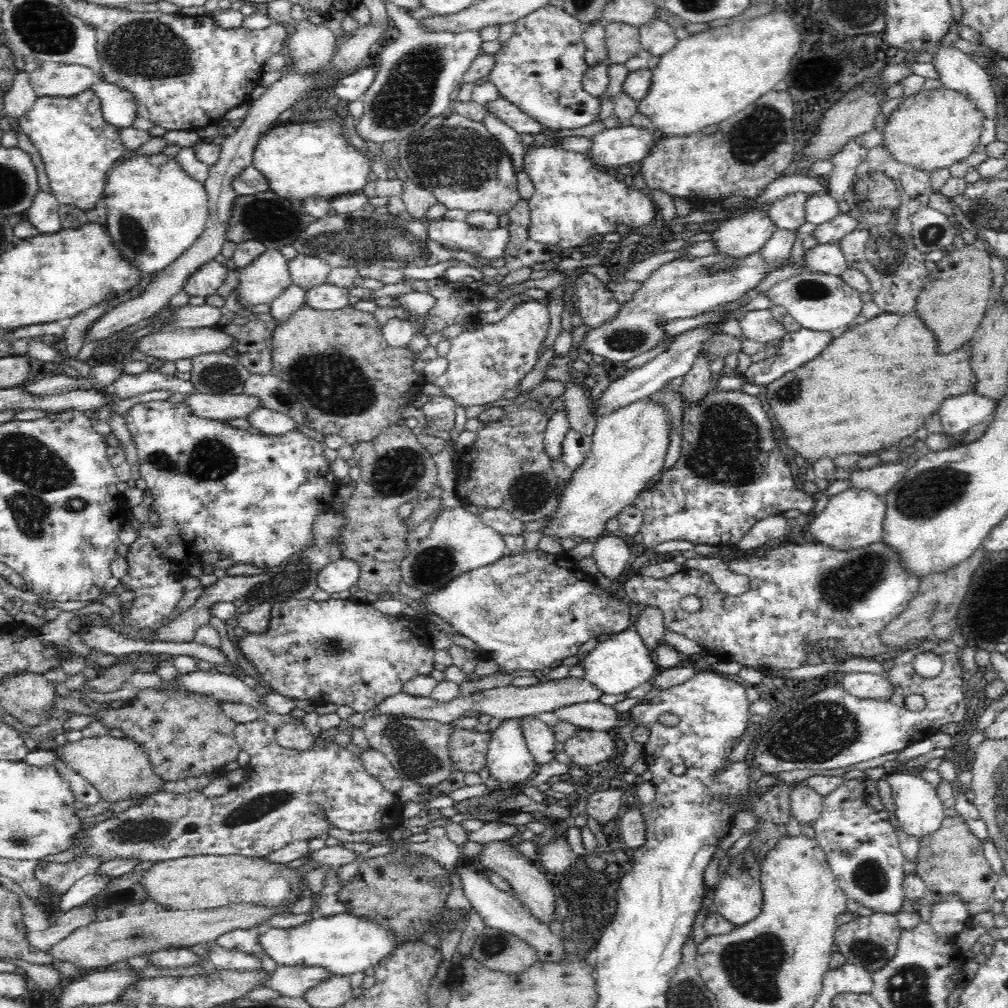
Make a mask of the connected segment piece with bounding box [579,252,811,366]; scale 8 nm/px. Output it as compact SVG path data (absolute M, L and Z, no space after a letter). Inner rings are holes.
M760 252L733 257L728 253L716 253L695 259L671 260L650 274L632 298L608 315L596 328L586 334L579 350L604 358L610 366L619 365L650 351L666 336L666 326L678 320L690 320L700 314L718 310L719 306L740 300L755 291L764 280L782 270L807 270L811 267L807 252L798 260L790 255L782 262L764 259Z

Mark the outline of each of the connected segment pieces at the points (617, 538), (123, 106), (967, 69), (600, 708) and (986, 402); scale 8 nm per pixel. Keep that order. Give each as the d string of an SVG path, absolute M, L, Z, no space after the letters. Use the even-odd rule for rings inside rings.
M605 533L597 536L593 557L596 559L599 572L611 580L616 579L626 568L631 549L618 533Z
M101 81L96 82L89 90L98 97L102 118L106 124L110 124L110 127L116 131L132 126L136 107L133 106L132 99L128 98L128 95Z
M956 16L951 18L949 22L948 28L944 31L944 34L935 42L932 43L930 47L930 54L932 54L932 58L930 58L929 65L932 64L932 68L936 70L936 74L938 74L938 81L942 84L942 87L948 88L950 90L958 90L963 91L964 94L970 96L977 104L981 110L985 111L987 114L987 119L995 120L996 111L994 111L994 104L996 104L996 97L994 97L994 91L992 91L992 85L990 85L990 81L988 81L988 75L986 72L978 64L976 64L966 52L962 52L960 48L958 48L958 40L960 40L960 20L956 20Z
M599 701L566 706L554 713L560 721L573 725L575 729L590 729L607 733L616 727L621 716L614 706L604 705Z
M976 390L948 398L938 412L943 434L964 436L973 426L979 425L991 416L996 401L996 398Z

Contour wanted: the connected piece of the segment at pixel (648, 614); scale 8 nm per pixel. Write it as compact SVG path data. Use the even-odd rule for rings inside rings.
M641 606L633 628L655 653L655 648L663 641L667 630L664 625L662 609L656 606Z

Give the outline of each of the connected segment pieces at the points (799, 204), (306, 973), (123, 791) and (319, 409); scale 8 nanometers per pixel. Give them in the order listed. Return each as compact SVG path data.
M791 192L780 195L768 205L772 219L778 228L799 229L807 222L806 206L810 195L804 192Z
M279 965L271 982L268 982L268 987L288 998L302 997L310 988L332 978L344 978L344 975L334 973L326 967Z
M100 736L82 737L79 741L67 742L60 747L64 751L63 762L84 780L96 787L104 800L123 800L138 797L146 792L157 792L162 780L151 771L143 752L124 738Z
M304 303L298 306L297 309L294 309L287 317L279 320L272 344L274 355L271 373L288 382L290 392L297 398L299 404L302 405L303 418L305 418L304 424L310 429L320 432L324 437L330 436L330 434L340 435L350 445L358 442L372 442L384 429L398 424L398 420L402 418L404 410L408 406L412 406L416 398L420 396L422 387L427 384L423 373L416 372L416 369L414 369L415 362L420 359L421 352L413 350L409 344L404 346L390 345L390 342L386 340L381 331L381 324L382 322L376 317L375 313L360 310L354 304L347 304L336 310L320 310L308 305L308 303Z

